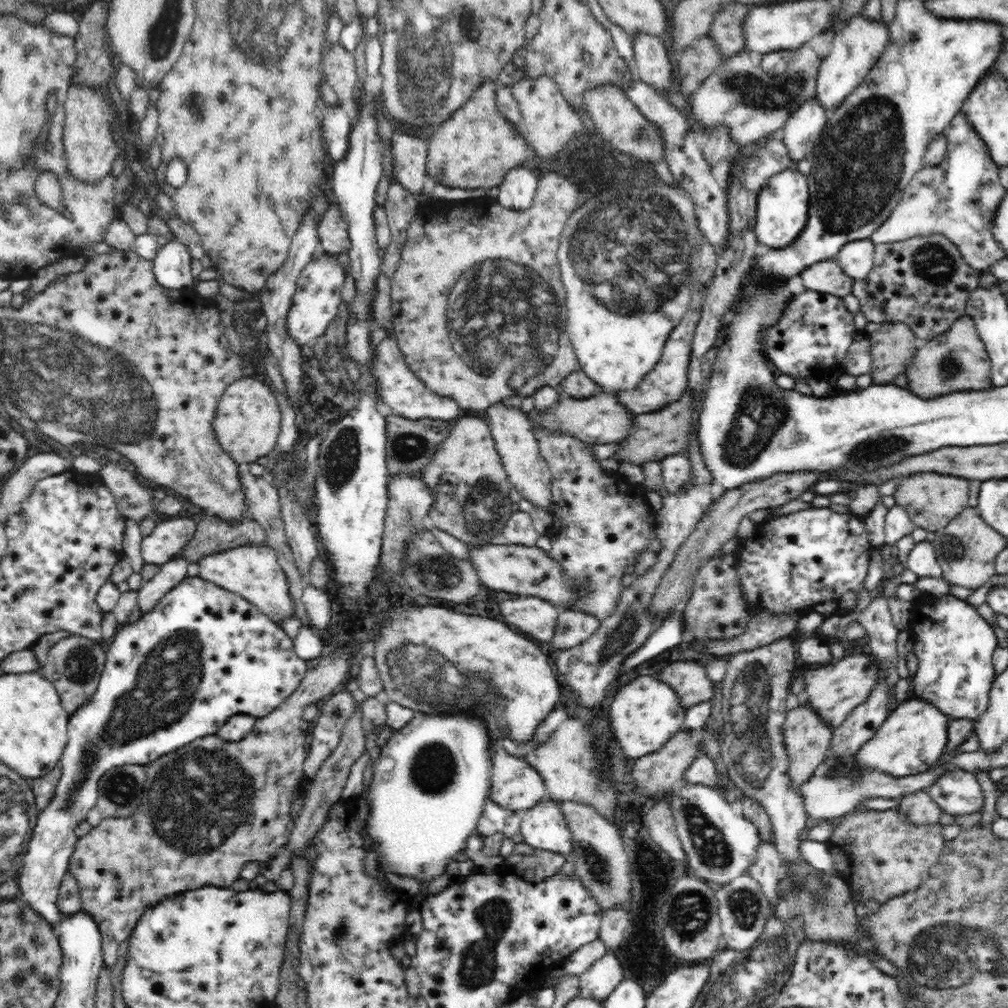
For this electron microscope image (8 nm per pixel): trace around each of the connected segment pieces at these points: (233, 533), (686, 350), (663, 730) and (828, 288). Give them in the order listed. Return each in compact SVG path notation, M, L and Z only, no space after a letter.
M205 514L204 520L197 523L193 540L188 542L180 556L189 564L198 564L208 554L219 553L220 550L266 543L266 532L253 519L244 520L242 524L227 524L216 516Z
M683 318L676 325L665 342L661 359L655 367L642 379L642 382L632 391L620 391L616 393L619 402L623 403L632 414L646 414L660 410L669 403L677 401L688 390L688 371L691 361L692 341L699 320Z
M640 676L618 690L610 704L612 730L618 738L622 752L628 758L641 758L662 748L683 728L687 709L680 704L679 694L664 680L654 676Z
M835 258L805 268L800 278L808 291L833 294L840 298L853 294L853 284L856 281L840 268Z

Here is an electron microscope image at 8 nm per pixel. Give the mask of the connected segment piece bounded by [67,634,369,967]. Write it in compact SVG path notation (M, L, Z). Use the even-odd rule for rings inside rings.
M362 635L361 640L354 636L336 648L328 648L318 666L304 675L299 687L276 710L257 719L252 732L242 740L228 741L217 734L202 736L188 746L170 752L170 756L162 756L162 760L148 764L148 778L141 807L130 816L101 820L98 826L92 827L86 836L77 840L67 870L78 883L81 909L89 913L101 929L103 964L106 967L116 964L118 947L128 940L139 916L147 908L180 891L193 891L202 887L230 889L234 881L239 879L246 863L255 862L266 868L280 855L282 849L286 849L295 823L290 817L292 788L302 778L303 764L307 757L304 743L306 734L300 729L304 708L312 702L327 699L336 686L348 679L355 658L353 652L357 652L356 658L369 656L369 649L365 648L369 640L365 640L365 635ZM266 736L274 738L274 748L268 748L274 752L274 756L256 756L262 754L262 748L256 742L260 742L260 738L266 740Z

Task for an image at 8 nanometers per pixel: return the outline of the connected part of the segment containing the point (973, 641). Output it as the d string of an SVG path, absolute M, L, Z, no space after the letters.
M918 595L912 598L913 623L910 627L912 634L912 651L918 658L918 671L913 676L916 697L925 698L948 718L969 718L977 721L988 706L988 694L992 688L992 680L997 674L993 668L993 653L998 647L996 633L968 602L949 596L932 597Z

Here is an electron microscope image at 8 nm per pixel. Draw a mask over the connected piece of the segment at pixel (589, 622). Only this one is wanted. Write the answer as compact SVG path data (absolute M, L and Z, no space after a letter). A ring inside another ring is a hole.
M565 608L558 615L557 631L551 640L558 649L569 649L588 640L600 626L601 621L592 614Z

